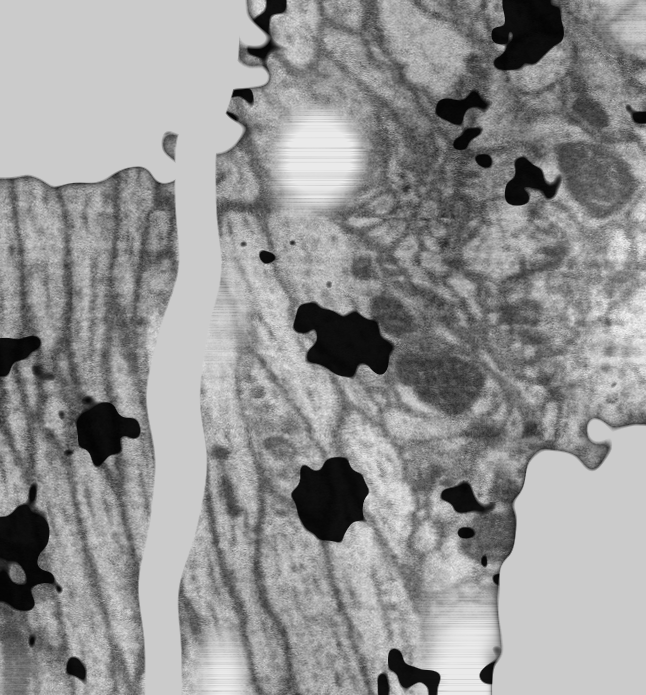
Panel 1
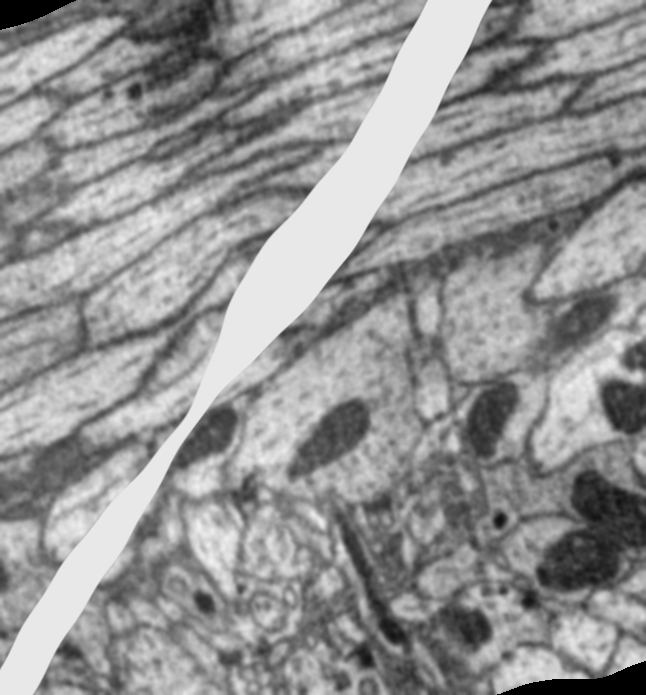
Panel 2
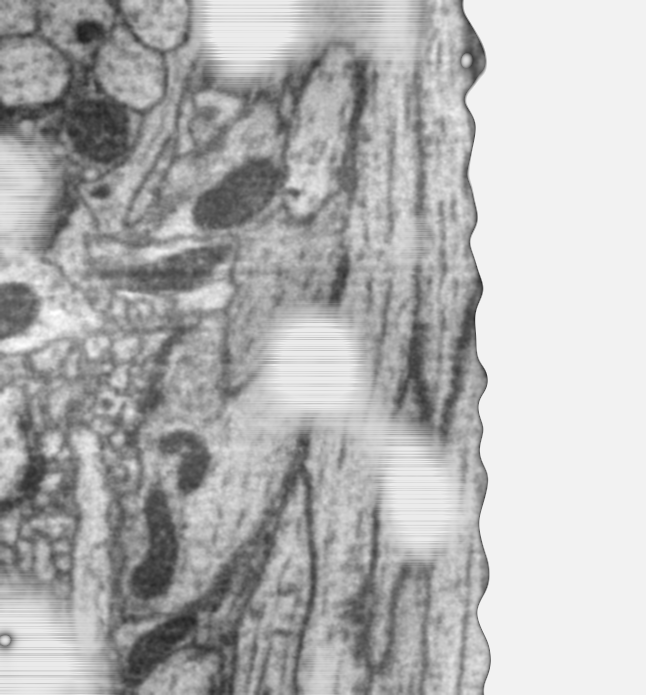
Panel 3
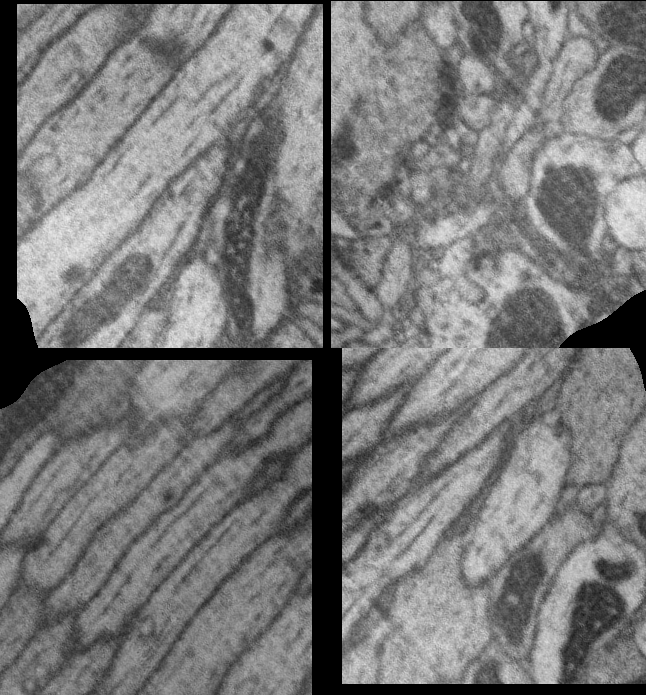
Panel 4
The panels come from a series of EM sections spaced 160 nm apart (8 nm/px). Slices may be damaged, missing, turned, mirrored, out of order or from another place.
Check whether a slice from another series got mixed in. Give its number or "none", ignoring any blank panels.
none

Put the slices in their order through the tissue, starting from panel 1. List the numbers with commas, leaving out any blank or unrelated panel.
1, 2, 4, 3

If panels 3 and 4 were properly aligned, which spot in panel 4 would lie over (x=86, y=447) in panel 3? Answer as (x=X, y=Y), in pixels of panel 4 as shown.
(x=417, y=243)

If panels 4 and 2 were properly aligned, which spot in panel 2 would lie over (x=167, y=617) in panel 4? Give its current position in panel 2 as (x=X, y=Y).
(x=205, y=186)

